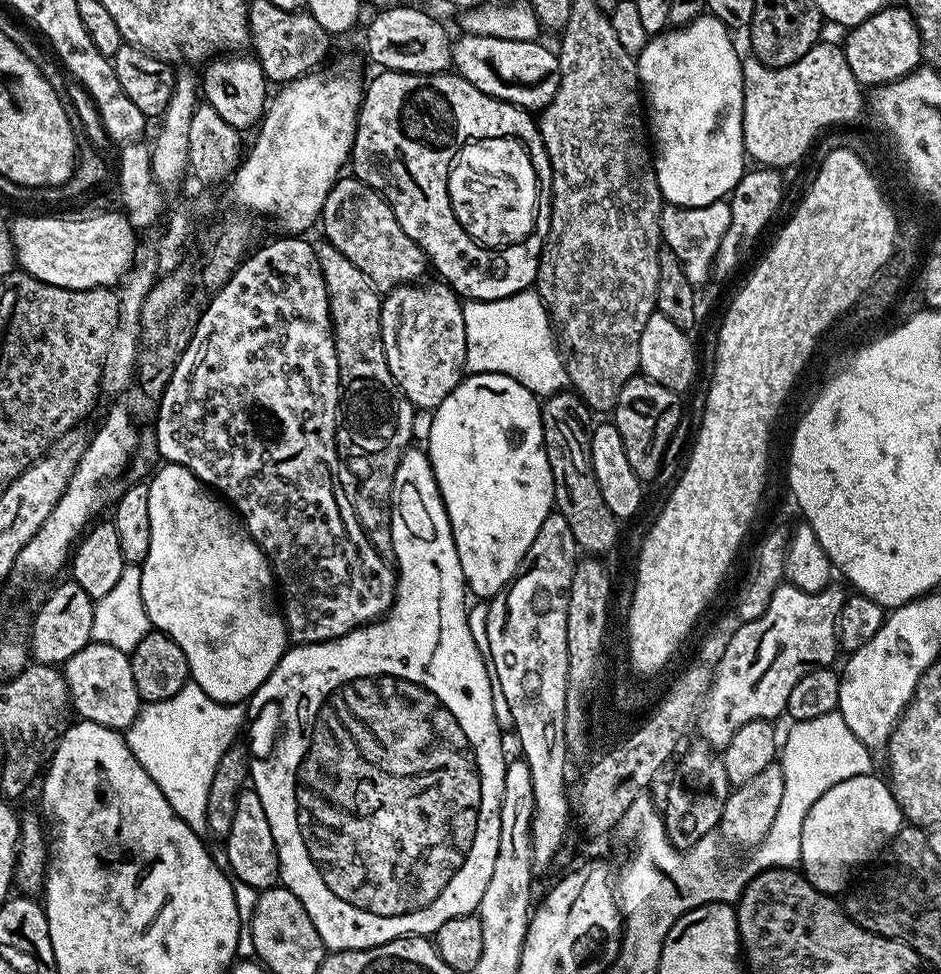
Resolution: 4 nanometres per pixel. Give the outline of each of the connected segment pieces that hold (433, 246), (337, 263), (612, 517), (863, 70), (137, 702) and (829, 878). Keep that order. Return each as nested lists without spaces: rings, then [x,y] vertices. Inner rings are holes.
[[[381,71],[371,81],[367,81],[364,89],[364,100],[360,104],[360,120],[356,124],[356,137],[350,157],[350,168],[353,168],[355,179],[383,196],[384,201],[392,208],[394,218],[398,218],[398,226],[410,234],[410,238],[423,250],[429,265],[434,269],[441,281],[447,284],[457,296],[469,300],[501,300],[519,292],[527,292],[536,283],[536,271],[540,261],[540,251],[548,233],[548,223],[541,223],[537,236],[531,236],[528,243],[514,242],[508,252],[486,256],[484,240],[464,232],[464,222],[460,216],[452,216],[446,200],[446,188],[452,184],[452,174],[458,166],[462,152],[480,140],[490,140],[482,136],[484,132],[502,134],[514,132],[520,134],[530,150],[534,164],[542,176],[542,182],[552,182],[552,167],[548,161],[548,151],[544,148],[544,139],[540,137],[537,121],[532,120],[527,111],[508,104],[504,100],[495,100],[492,96],[482,94],[470,82],[466,82],[458,74],[433,72],[431,76],[420,76],[417,72]]]
[[[325,240],[318,242],[314,246],[315,256],[326,282],[328,313],[338,355],[340,429],[336,431],[336,452],[345,471],[356,480],[351,498],[359,525],[377,552],[386,556],[393,548],[394,474],[402,454],[413,441],[416,408],[397,386],[386,362],[381,332],[381,293],[335,246]]]
[[[556,392],[543,401],[540,417],[544,431],[544,449],[550,462],[550,474],[554,482],[554,508],[561,512],[574,534],[577,549],[588,554],[604,554],[616,544],[621,525],[616,515],[602,499],[598,490],[598,478],[594,478],[594,466],[590,458],[590,409],[575,392]]]
[[[889,6],[876,12],[866,22],[847,29],[848,37],[842,40],[844,57],[850,62],[850,71],[862,86],[879,86],[891,80],[900,80],[916,71],[922,64],[920,31],[914,18],[903,6]]]
[[[112,642],[87,644],[63,664],[62,671],[72,699],[72,711],[80,720],[89,720],[98,726],[126,730],[140,713],[142,701],[138,686],[134,686],[132,658],[127,651],[115,648]]]
[[[876,774],[846,778],[846,782],[830,786],[830,790],[810,806],[806,822],[802,822],[802,858],[799,862],[810,886],[829,894],[843,893],[853,883],[852,875],[863,864],[871,865],[905,827],[904,815],[891,787],[881,780]]]

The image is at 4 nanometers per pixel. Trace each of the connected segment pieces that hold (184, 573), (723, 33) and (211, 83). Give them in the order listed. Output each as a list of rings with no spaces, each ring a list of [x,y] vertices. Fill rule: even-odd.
[[[165,463],[160,467],[164,468],[157,470],[153,480],[147,481],[150,494],[150,554],[146,554],[140,568],[142,602],[146,606],[149,625],[155,631],[164,632],[170,638],[174,638],[174,642],[178,642],[178,646],[182,646],[182,654],[186,654],[191,683],[206,690],[206,694],[210,698],[214,698],[219,704],[227,705],[247,701],[266,682],[266,678],[270,678],[270,674],[290,647],[288,627],[284,624],[284,613],[278,607],[278,584],[272,575],[272,565],[268,562],[268,555],[261,550],[258,542],[254,542],[254,538],[248,533],[243,520],[219,495],[209,491],[205,485],[201,484],[197,476],[190,474],[190,470],[186,470],[182,466]]]
[[[703,14],[688,24],[669,27],[663,32],[657,32],[649,39],[648,45],[636,57],[636,73],[640,76],[643,95],[646,97],[646,120],[650,125],[650,136],[655,141],[654,167],[660,194],[669,205],[682,208],[706,207],[711,203],[725,199],[738,186],[743,178],[746,165],[746,155],[743,144],[743,76],[741,69],[742,56],[736,53],[736,44],[732,41],[733,33],[718,18]]]
[[[224,54],[219,58],[212,58],[203,65],[202,76],[203,99],[214,110],[218,110],[220,117],[230,126],[238,130],[255,129],[264,118],[264,113],[270,103],[270,81],[265,78],[262,66],[255,58],[248,54]]]

